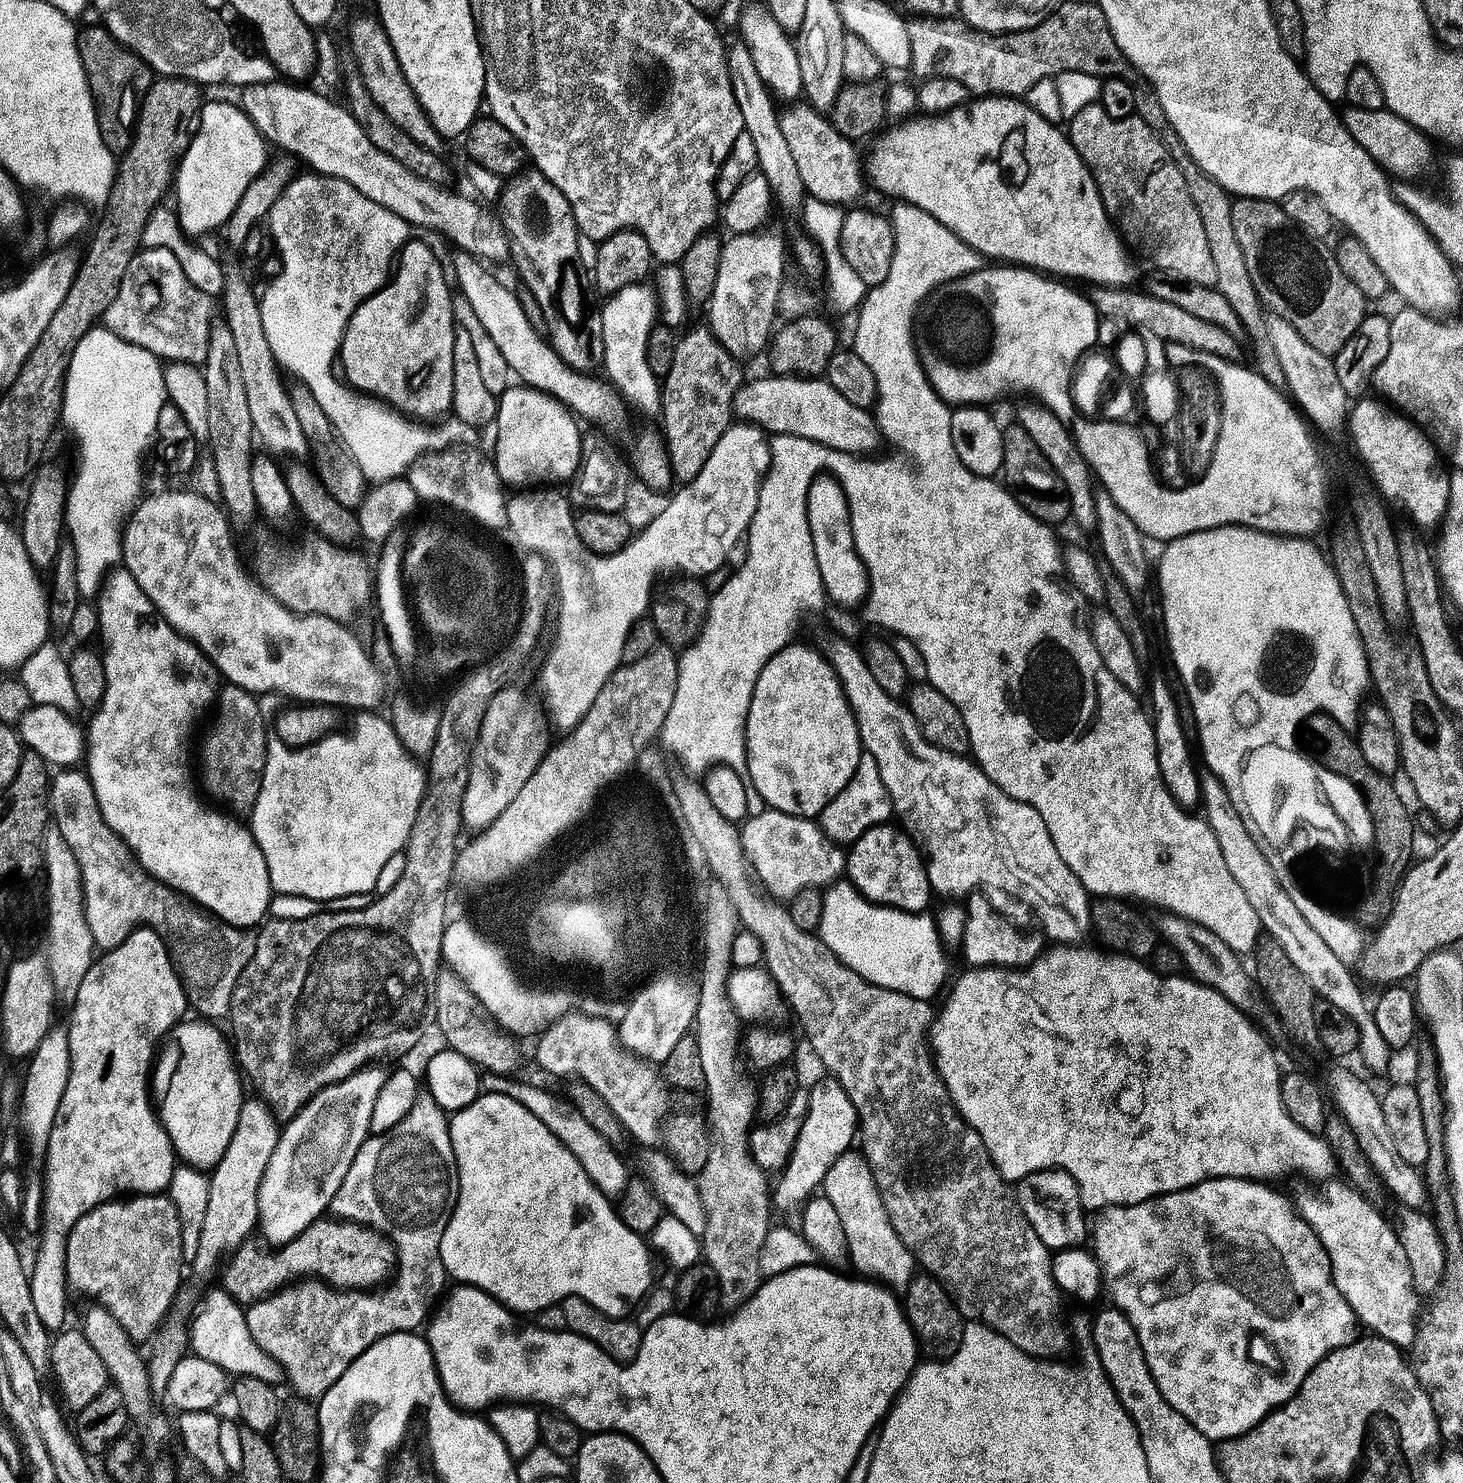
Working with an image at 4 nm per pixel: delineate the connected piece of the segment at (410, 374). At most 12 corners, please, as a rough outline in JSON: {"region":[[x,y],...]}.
{"region":[[409,239],[340,343],[347,383],[417,422],[454,402],[456,300]]}

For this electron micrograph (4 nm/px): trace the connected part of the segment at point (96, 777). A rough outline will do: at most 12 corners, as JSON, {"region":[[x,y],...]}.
{"region":[[126,570],[98,611],[86,728],[100,813],[226,924],[274,895],[236,818],[196,797],[220,673]]}

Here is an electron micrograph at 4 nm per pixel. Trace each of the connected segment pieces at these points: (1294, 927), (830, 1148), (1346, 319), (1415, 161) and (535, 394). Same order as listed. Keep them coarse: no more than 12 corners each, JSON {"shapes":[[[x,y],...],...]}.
{"shapes":[[[1216,775],[1201,803],[1221,860],[1272,935],[1360,1032],[1384,1071],[1393,1051],[1375,1007],[1283,888]],[[825,1077],[810,1092],[772,1196],[797,1211],[858,1138],[859,1116]],[[1275,200],[1232,201],[1260,303],[1335,358],[1370,301]],[[1349,107],[1347,132],[1394,178],[1416,178],[1432,148],[1388,109]],[[509,387],[497,405],[507,487],[573,481],[584,432],[559,400]]]}

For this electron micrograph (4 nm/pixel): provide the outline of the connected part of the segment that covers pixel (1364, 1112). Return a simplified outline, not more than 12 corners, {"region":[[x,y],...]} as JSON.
{"region":[[1352,1072],[1330,1100],[1377,1178],[1407,1209],[1427,1209],[1425,1173],[1402,1159],[1382,1099]]}

